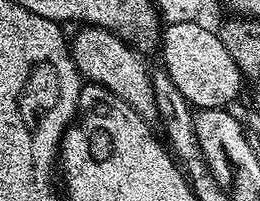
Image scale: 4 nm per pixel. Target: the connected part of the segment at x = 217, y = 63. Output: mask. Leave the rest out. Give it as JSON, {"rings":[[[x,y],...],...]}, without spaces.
{"rings":[[[205,22],[168,23],[160,35],[161,66],[172,77],[176,89],[189,101],[191,108],[231,106],[230,102],[242,91],[244,80],[236,61],[224,49],[217,30],[205,27]]]}

